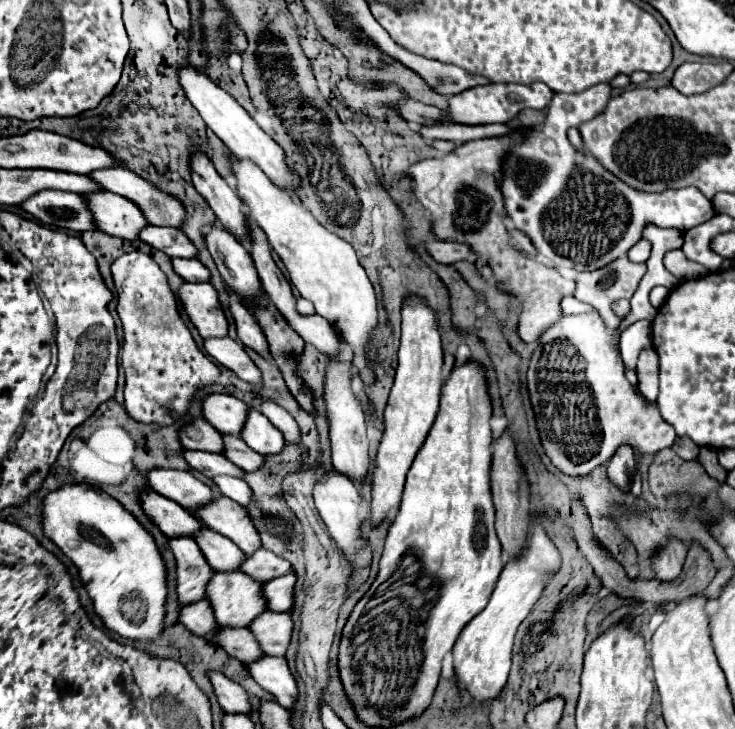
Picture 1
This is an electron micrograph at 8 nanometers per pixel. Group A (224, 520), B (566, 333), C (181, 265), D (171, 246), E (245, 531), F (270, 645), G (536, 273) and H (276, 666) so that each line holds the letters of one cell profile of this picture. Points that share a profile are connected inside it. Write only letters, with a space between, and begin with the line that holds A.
A E
B
C
D
F
G
H

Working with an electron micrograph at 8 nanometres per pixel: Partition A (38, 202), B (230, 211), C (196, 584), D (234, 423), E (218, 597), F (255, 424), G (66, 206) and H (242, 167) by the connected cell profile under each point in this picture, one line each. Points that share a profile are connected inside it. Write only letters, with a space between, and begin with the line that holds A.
A G
B
C
D
E
F
H

